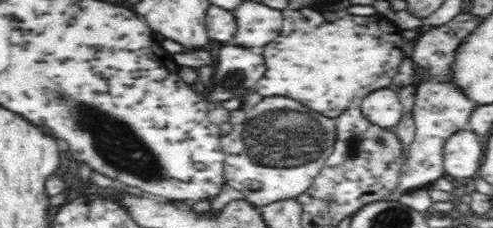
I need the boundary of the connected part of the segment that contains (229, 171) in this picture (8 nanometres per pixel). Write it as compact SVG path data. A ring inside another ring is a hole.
M238 123L237 131L233 131L233 135L220 138L220 147L223 148L224 153L224 179L227 180L229 187L241 191L244 199L257 207L296 198L310 189L315 177L321 173L321 161L319 161L319 165L315 165L317 161L313 161L313 163L299 165L299 167L263 167L263 165L257 165L253 161L253 157L247 153L247 147L245 147L241 133L243 133L243 124Z

